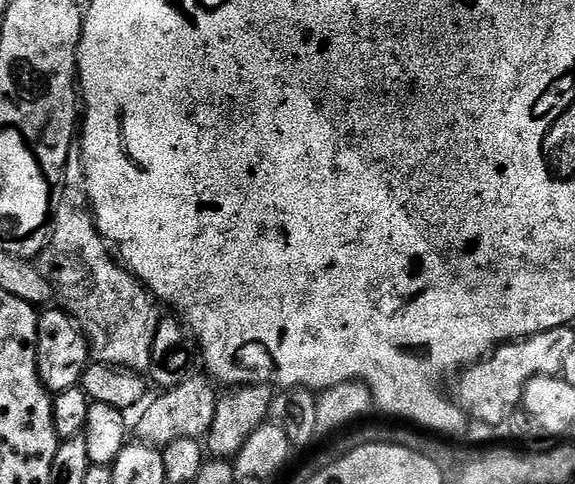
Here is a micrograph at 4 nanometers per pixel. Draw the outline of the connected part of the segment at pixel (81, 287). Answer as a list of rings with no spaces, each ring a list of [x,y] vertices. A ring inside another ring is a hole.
[[[79,179],[67,180],[63,181],[64,189],[54,196],[48,244],[39,254],[38,267],[51,285],[55,303],[75,320],[80,333],[88,339],[95,363],[147,373],[161,309],[138,277],[117,263],[114,256],[112,261],[109,245],[96,228],[83,183]]]

